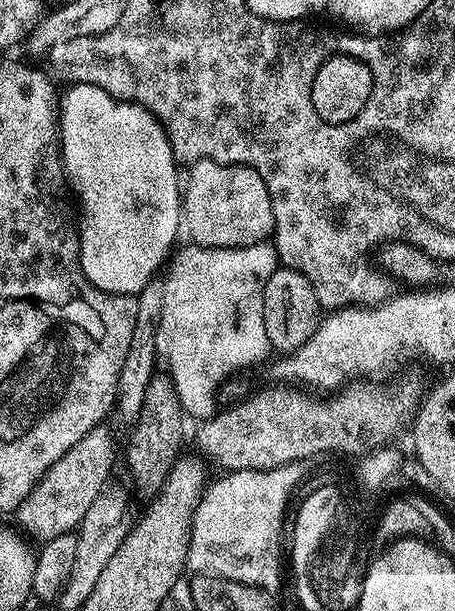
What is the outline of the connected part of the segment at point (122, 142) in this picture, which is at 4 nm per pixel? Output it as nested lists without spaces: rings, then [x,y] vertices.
[[[72,84],[67,94],[62,94],[59,106],[59,140],[63,150],[63,172],[69,182],[70,188],[79,196],[79,205],[83,208],[83,218],[80,216],[77,221],[79,231],[79,262],[83,268],[83,273],[98,289],[106,293],[118,293],[120,295],[138,295],[142,293],[146,285],[152,284],[155,272],[159,269],[159,264],[168,260],[172,252],[171,244],[175,241],[175,236],[181,233],[181,173],[177,168],[177,162],[171,144],[167,138],[167,130],[163,128],[158,119],[143,106],[135,104],[134,101],[119,101],[111,97],[101,87],[92,85]]]

